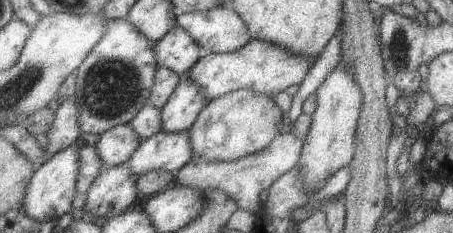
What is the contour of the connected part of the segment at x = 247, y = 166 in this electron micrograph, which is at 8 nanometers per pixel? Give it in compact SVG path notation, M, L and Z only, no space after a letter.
M291 130L287 134L281 134L262 152L237 161L207 161L195 157L183 171L177 172L177 184L201 190L209 187L222 189L235 197L242 209L258 215L265 204L261 200L263 190L270 191L277 180L300 166L306 143L307 138L303 140Z

